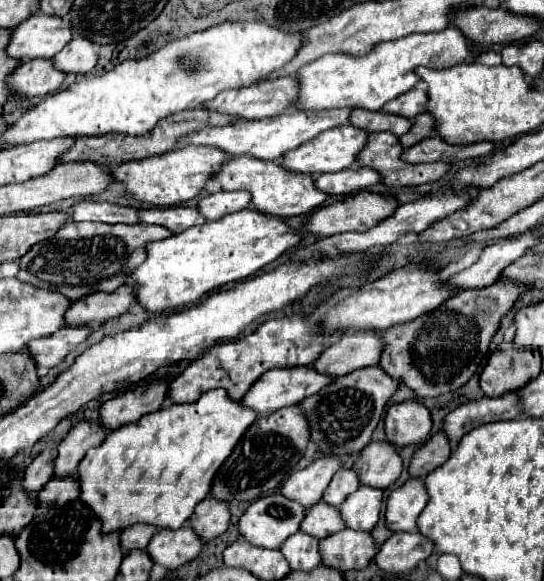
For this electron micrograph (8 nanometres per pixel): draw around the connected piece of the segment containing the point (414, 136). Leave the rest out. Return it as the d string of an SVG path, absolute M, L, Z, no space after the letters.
M428 113L418 115L418 117L414 119L412 129L410 129L406 135L400 137L400 143L402 143L406 149L412 147L412 145L416 145L416 143L420 143L422 139L434 135L434 133L432 133L432 125L436 125L436 121L432 121L432 117L428 117Z

